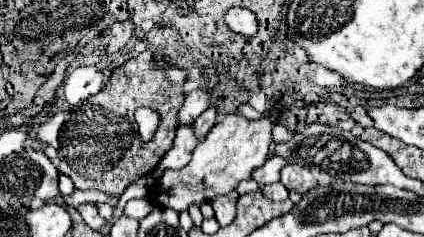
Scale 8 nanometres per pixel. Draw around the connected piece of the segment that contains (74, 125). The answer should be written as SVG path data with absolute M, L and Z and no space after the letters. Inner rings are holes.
M143 52L111 72L99 94L83 100L71 112L65 112L65 124L59 134L59 172L67 174L75 188L109 190L121 194L131 182L147 176L161 156L171 148L175 130L179 126L177 112L183 106L183 84L187 72L167 62L155 60L151 52ZM141 106L153 108L161 114L161 124L151 142L139 142L135 134L133 112Z

